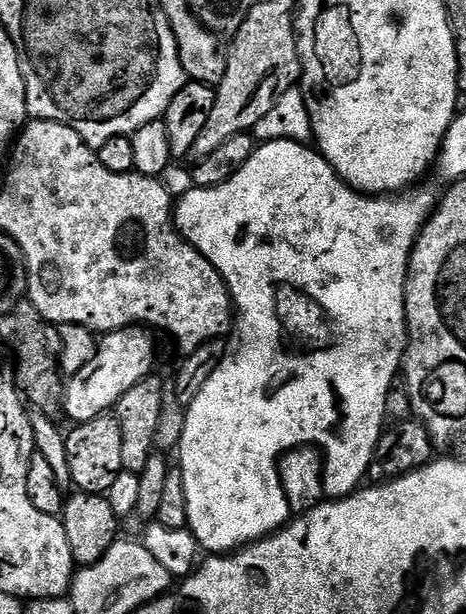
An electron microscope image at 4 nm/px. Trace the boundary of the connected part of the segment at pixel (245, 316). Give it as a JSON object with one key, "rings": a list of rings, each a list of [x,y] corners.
{"rings":[[[300,140],[295,141],[267,141],[258,144],[254,148],[251,159],[247,159],[247,163],[243,163],[243,167],[239,167],[239,171],[235,175],[231,175],[231,179],[227,179],[227,183],[223,183],[219,187],[211,187],[210,189],[190,188],[190,193],[185,193],[175,205],[175,224],[177,230],[181,233],[181,238],[191,243],[191,247],[195,247],[207,258],[210,263],[219,271],[219,275],[225,281],[225,286],[229,288],[229,295],[233,298],[235,306],[235,334],[237,333],[237,346],[233,350],[226,352],[224,356],[218,360],[217,366],[213,368],[213,373],[207,379],[207,383],[203,383],[203,391],[199,391],[199,395],[195,395],[193,402],[188,405],[185,410],[185,426],[183,427],[183,439],[179,446],[179,454],[181,453],[181,462],[179,468],[183,475],[183,487],[187,491],[187,515],[189,516],[188,530],[195,535],[198,546],[206,554],[224,555],[234,552],[246,545],[252,545],[255,541],[262,541],[269,534],[277,532],[279,529],[285,528],[291,520],[291,510],[287,503],[287,495],[281,486],[281,473],[276,470],[276,461],[279,454],[286,450],[290,445],[298,445],[304,440],[313,440],[319,443],[322,452],[325,453],[325,474],[323,475],[323,483],[325,484],[325,496],[329,499],[339,497],[347,497],[351,493],[357,492],[359,486],[366,480],[369,464],[375,455],[375,447],[379,443],[383,432],[383,426],[386,424],[387,418],[385,408],[387,407],[387,395],[395,387],[396,379],[399,377],[399,370],[403,365],[403,356],[405,354],[405,343],[407,340],[407,330],[405,328],[405,284],[407,283],[407,275],[409,274],[409,257],[413,253],[413,244],[417,242],[417,236],[421,234],[421,228],[425,226],[429,220],[434,208],[435,197],[429,193],[413,193],[417,191],[405,191],[400,195],[370,195],[368,193],[359,193],[352,189],[346,181],[340,177],[337,172],[327,163],[327,159],[317,152],[316,148],[310,147],[308,144],[302,143]]]}

